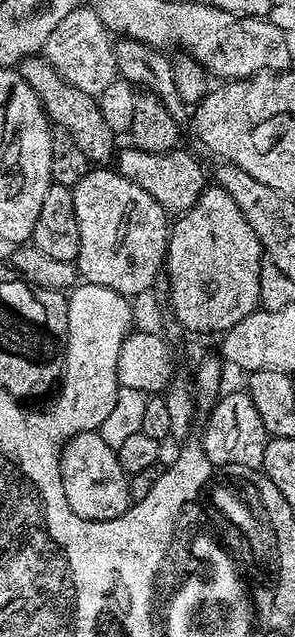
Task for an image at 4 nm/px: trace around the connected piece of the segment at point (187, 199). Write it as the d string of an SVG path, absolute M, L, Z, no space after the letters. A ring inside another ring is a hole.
M126 145L127 148L118 149L115 154L115 169L131 184L139 184L143 192L151 192L151 196L170 216L180 215L191 209L197 198L207 187L205 174L201 166L188 154L184 148L168 150L162 154L143 152L137 146Z

